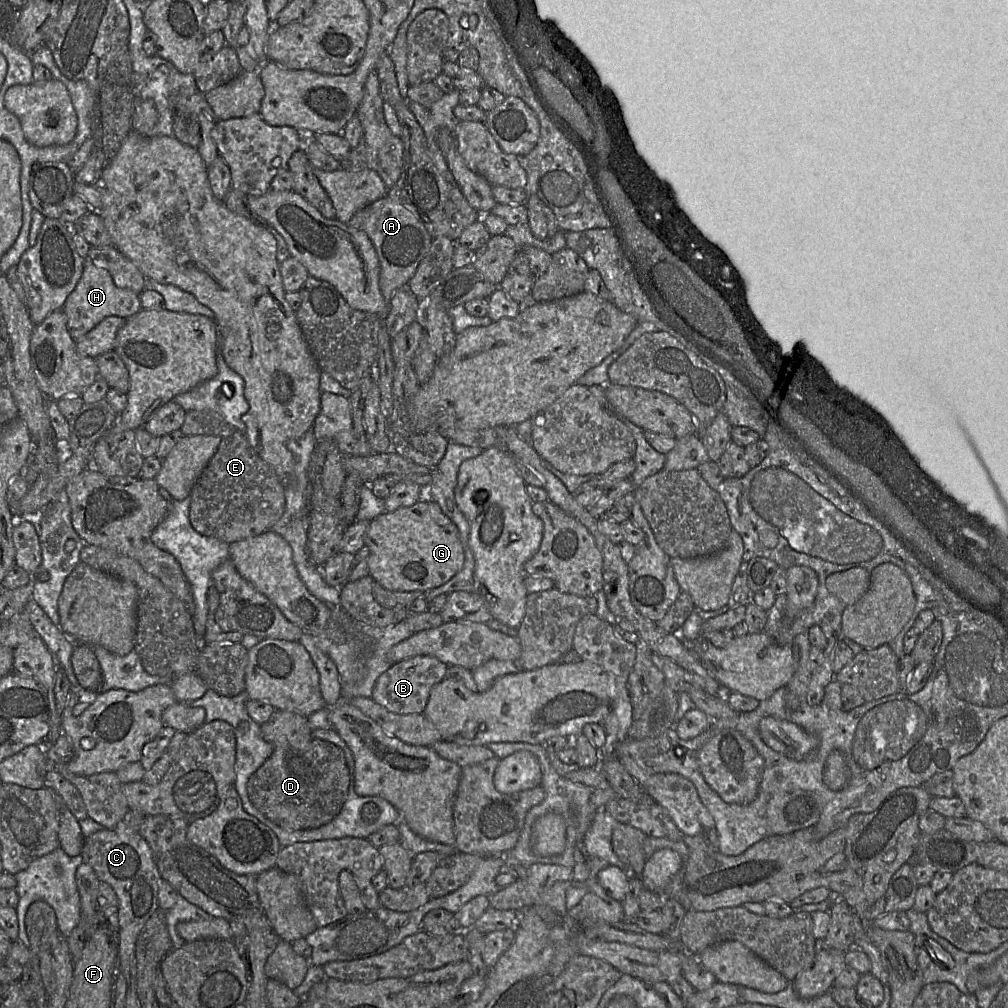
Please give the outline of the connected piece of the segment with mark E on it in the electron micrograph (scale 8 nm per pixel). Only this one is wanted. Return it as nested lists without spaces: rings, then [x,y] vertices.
[[[245,433],[224,437],[191,494],[190,522],[201,535],[228,544],[270,531],[285,510],[285,484],[250,445]]]

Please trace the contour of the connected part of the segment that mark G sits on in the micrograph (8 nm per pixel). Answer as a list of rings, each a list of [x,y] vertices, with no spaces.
[[[429,497],[372,519],[364,535],[364,545],[370,551],[369,575],[390,591],[430,591],[458,574],[465,561],[457,526]]]

